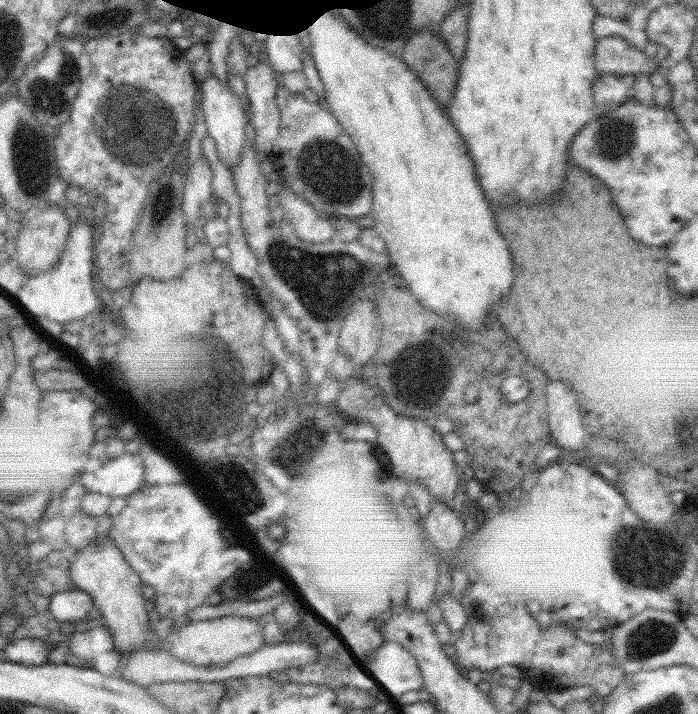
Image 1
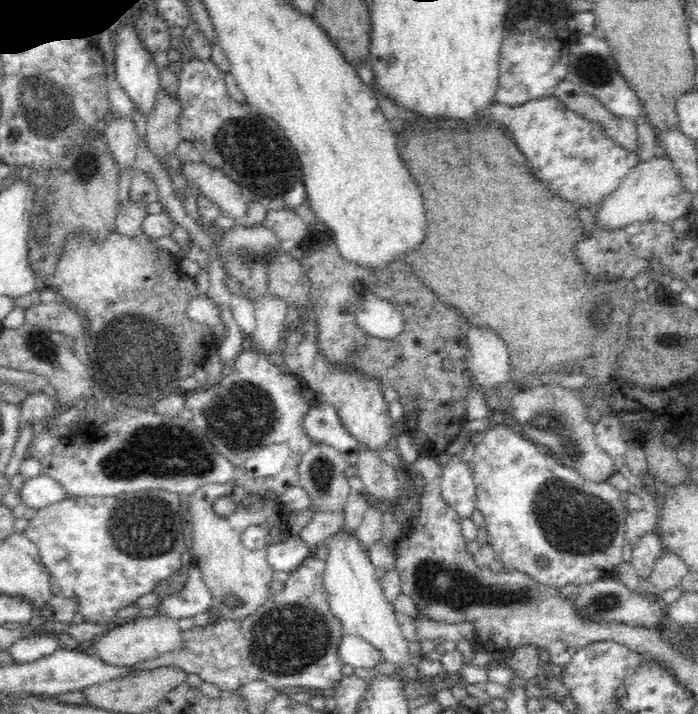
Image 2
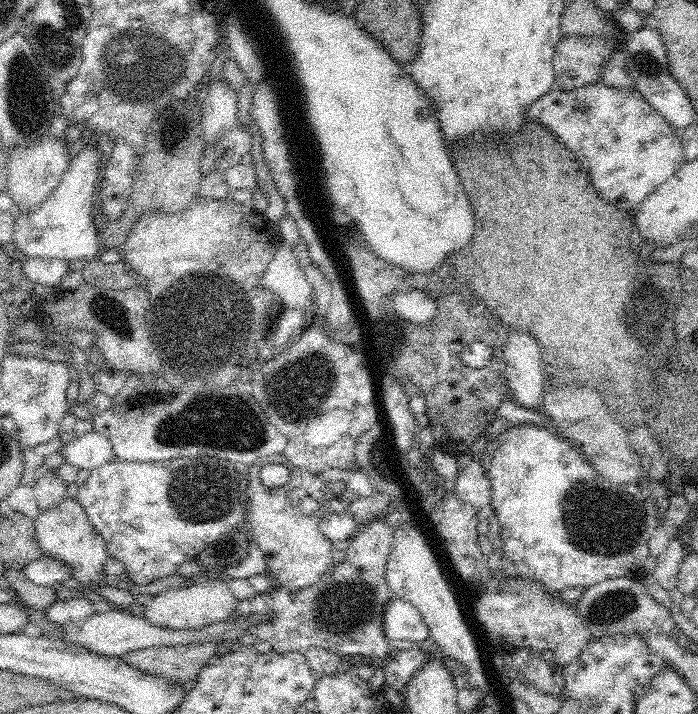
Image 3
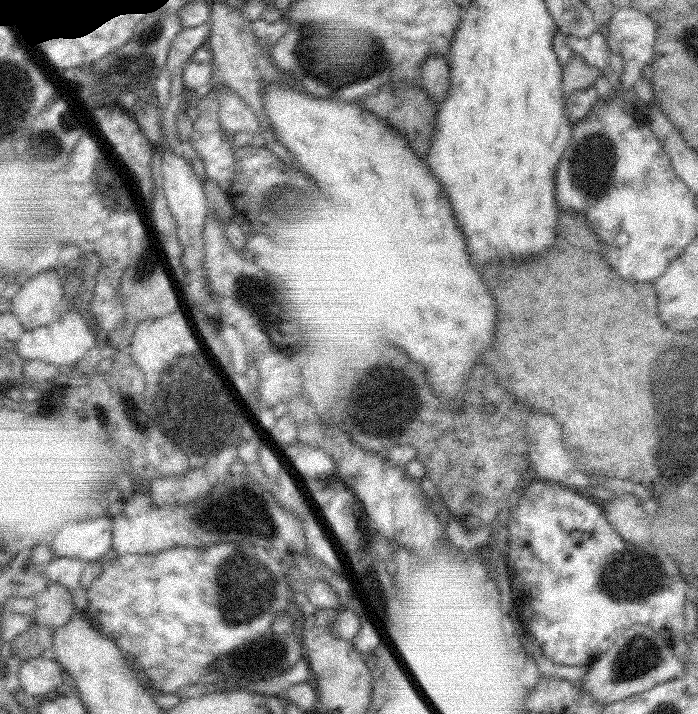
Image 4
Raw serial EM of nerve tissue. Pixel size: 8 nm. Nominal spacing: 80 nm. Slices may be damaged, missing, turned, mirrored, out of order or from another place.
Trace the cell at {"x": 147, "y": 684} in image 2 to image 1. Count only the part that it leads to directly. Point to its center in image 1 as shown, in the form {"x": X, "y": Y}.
{"x": 194, "y": 703}

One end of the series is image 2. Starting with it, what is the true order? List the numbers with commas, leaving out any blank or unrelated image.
2, 3, 1, 4

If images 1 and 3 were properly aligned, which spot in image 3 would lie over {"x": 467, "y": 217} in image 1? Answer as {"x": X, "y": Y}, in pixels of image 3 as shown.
{"x": 432, "y": 183}

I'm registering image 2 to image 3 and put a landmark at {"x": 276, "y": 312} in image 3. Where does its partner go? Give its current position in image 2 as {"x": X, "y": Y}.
{"x": 208, "y": 348}

